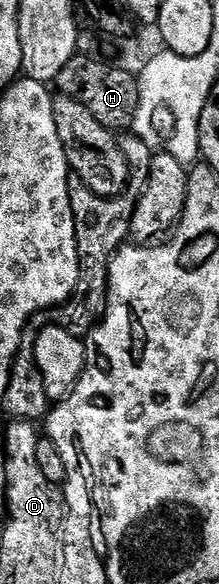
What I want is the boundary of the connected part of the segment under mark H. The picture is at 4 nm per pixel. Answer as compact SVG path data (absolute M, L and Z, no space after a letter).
M75 54L70 59L68 66L60 70L56 81L57 91L63 96L80 102L100 122L103 128L119 130L129 129L136 118L136 110L140 102L137 75L126 68L113 68L102 60L93 60L90 56Z

